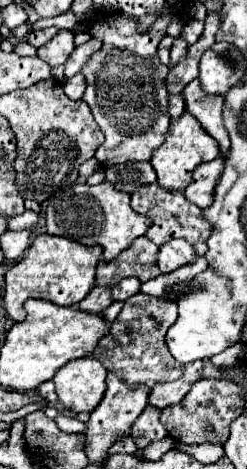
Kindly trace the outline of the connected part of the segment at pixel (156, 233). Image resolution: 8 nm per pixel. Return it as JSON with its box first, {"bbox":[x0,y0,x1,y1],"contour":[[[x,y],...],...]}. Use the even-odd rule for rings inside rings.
{"bbox":[132,183,210,247],"contour":[[[158,183],[142,185],[138,191],[132,193],[132,209],[152,219],[152,227],[146,231],[146,237],[152,239],[158,247],[162,247],[172,237],[186,239],[192,245],[198,241],[206,241],[210,237],[210,223],[204,219],[202,209],[192,205],[182,191],[164,191]]]}

